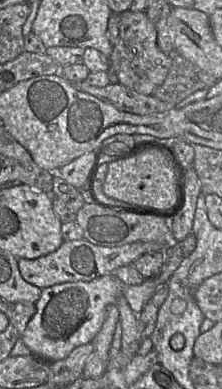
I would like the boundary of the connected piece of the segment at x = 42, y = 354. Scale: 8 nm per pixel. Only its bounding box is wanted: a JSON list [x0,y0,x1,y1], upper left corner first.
[20,274,160,363]

